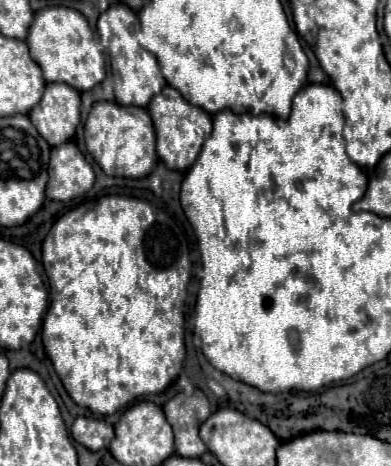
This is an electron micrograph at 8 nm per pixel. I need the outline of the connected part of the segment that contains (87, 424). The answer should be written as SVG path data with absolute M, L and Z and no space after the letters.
M78 416L70 428L72 438L90 448L90 450L102 450L110 444L114 438L114 428L102 418L88 418L88 416Z

